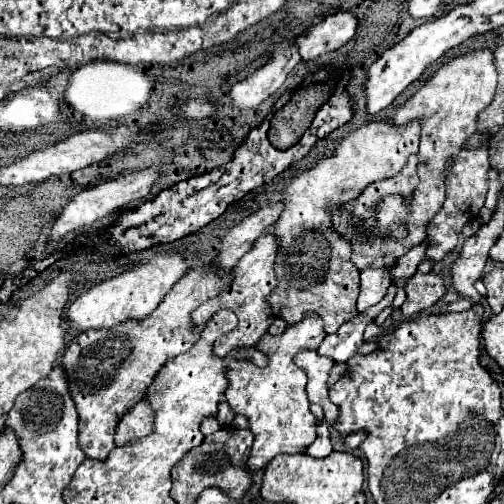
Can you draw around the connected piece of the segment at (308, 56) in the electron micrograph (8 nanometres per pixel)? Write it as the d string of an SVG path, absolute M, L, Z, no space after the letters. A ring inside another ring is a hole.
M340 10L326 16L322 22L312 26L306 36L296 38L302 60L314 60L320 54L338 50L352 40L352 36L356 34L356 26L358 18L348 10Z

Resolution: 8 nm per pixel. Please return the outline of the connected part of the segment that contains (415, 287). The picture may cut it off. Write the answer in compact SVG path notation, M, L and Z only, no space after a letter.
M414 274L408 284L406 284L406 302L402 304L402 314L412 318L414 314L418 314L420 310L424 310L426 306L436 304L436 300L440 300L446 290L444 290L444 282L438 274Z

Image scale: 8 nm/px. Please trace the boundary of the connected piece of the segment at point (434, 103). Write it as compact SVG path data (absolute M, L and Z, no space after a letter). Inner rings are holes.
M478 50L460 58L454 58L446 66L442 66L432 80L428 80L398 112L390 118L392 124L402 126L410 120L420 120L420 152L418 152L418 186L412 192L410 204L404 206L404 198L400 194L386 196L378 204L378 216L374 224L374 234L368 242L358 242L352 246L352 262L358 270L366 268L392 268L396 262L390 258L404 256L410 248L424 242L424 232L428 220L440 210L444 202L444 176L448 174L450 158L462 148L466 138L470 138L478 126L478 114L492 102L496 90L496 68L492 66L492 52ZM404 222L408 234L404 238L390 236L390 228Z

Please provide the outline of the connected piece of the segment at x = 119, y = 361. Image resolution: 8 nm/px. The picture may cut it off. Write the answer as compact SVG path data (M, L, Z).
M210 264L188 270L144 324L118 324L110 330L100 328L80 334L70 342L62 356L62 364L80 416L78 444L88 458L104 460L108 456L114 448L114 428L118 420L136 406L140 398L144 398L146 388L152 384L160 368L170 358L188 352L188 348L198 340L200 330L192 328L190 314L204 300L216 296L216 292L224 288L228 276L230 274L224 274L222 278L216 276Z

